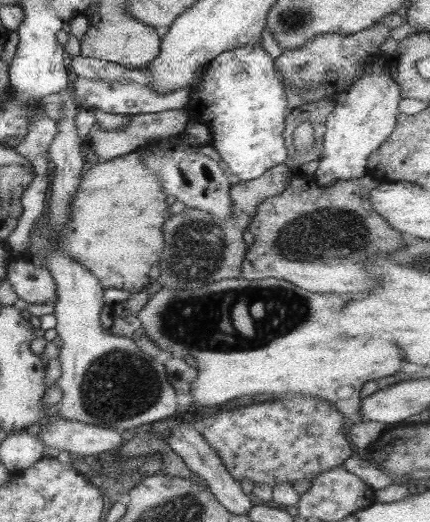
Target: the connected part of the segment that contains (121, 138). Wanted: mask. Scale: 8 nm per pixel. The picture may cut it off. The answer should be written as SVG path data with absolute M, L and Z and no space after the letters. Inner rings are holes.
M169 110L161 111L154 114L137 114L129 115L128 122L120 126L118 130L100 130L98 124L91 126L89 133L85 135L83 143L89 142L91 150L95 152L100 161L109 161L116 157L121 157L131 152L137 151L137 148L145 146L145 141L153 137L173 137L183 135L187 122L191 119L185 111Z

